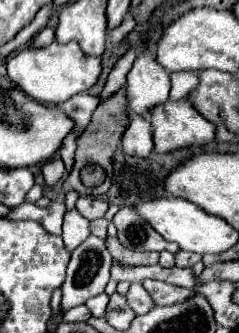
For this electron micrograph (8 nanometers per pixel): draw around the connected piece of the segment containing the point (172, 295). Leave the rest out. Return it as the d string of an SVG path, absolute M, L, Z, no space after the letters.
M144 280L142 286L148 290L148 294L152 296L152 300L158 306L168 306L168 304L184 302L186 298L192 296L192 290L180 288L180 286L172 286L172 284L160 282L160 280Z

